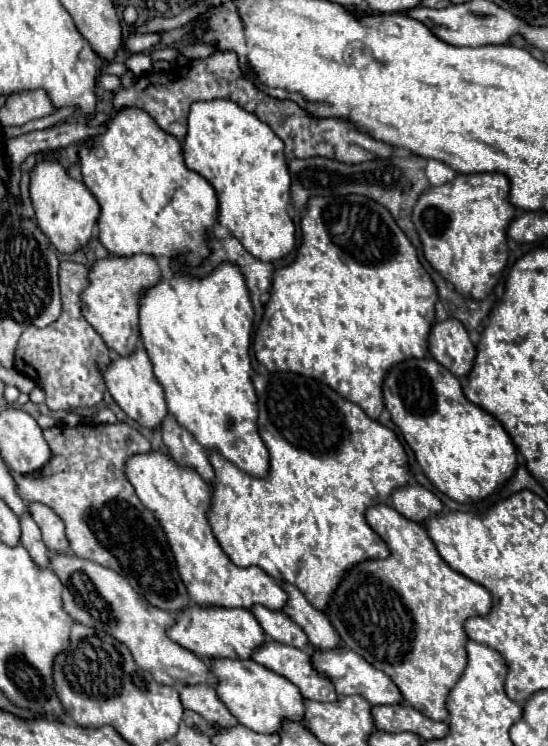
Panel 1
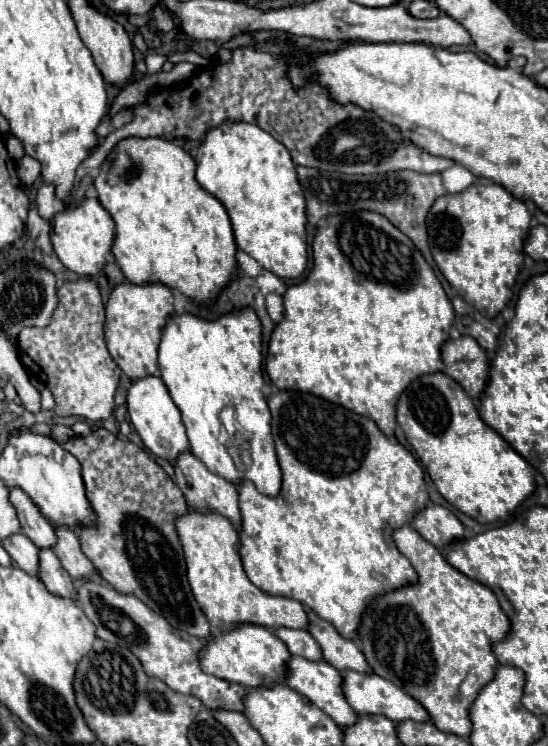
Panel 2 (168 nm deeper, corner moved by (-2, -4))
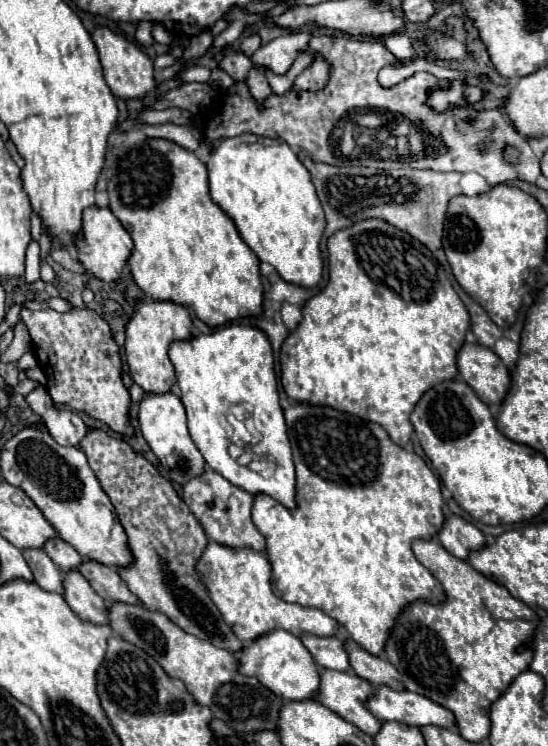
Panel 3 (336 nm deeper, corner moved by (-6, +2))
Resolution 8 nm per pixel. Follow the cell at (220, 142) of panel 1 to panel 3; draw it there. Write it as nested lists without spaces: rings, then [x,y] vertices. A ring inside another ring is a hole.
[[[255,134],[225,138],[221,146],[211,152],[207,170],[213,202],[235,222],[243,242],[257,254],[257,258],[271,264],[285,282],[303,288],[319,286],[319,282],[323,280],[323,256],[319,250],[319,242],[325,230],[325,214],[321,210],[317,192],[313,190],[309,170],[305,170],[289,144]]]

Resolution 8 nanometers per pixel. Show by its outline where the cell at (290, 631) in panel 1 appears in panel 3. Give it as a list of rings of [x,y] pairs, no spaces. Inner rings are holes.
[[[313,634],[301,636],[301,642],[313,654],[315,662],[321,668],[339,670],[339,672],[351,670],[349,654],[345,650],[345,640],[347,640],[345,636],[333,636],[333,638],[321,638],[321,636],[313,636]]]

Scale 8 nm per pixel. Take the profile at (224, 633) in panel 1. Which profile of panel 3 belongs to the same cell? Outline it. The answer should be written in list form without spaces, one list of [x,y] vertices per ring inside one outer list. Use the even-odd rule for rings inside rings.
[[[273,630],[245,646],[241,652],[241,674],[255,676],[263,686],[285,700],[313,700],[319,692],[321,668],[315,664],[301,638],[287,630]]]

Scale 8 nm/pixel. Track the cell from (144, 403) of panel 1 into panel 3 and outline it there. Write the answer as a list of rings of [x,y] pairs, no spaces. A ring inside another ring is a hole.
[[[171,392],[145,394],[145,398],[141,400],[141,408],[139,408],[139,428],[141,428],[141,434],[147,440],[149,448],[153,450],[153,454],[159,458],[163,474],[171,482],[185,486],[189,480],[193,480],[205,472],[205,458],[201,456],[201,452],[197,450],[197,446],[193,444],[193,440],[189,436],[185,408],[183,408],[183,402],[179,400],[179,396],[173,396]]]

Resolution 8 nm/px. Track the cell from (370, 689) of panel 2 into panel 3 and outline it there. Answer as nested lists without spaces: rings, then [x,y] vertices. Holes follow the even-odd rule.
[[[377,686],[377,694],[375,698],[369,698],[367,706],[373,712],[373,716],[379,718],[381,722],[403,722],[407,726],[417,726],[417,728],[457,726],[451,710],[409,690],[395,692],[387,686]]]

